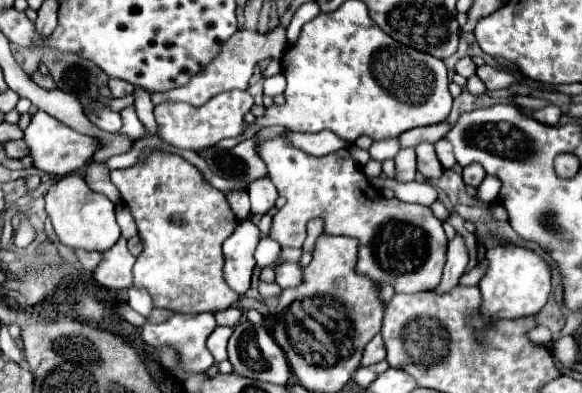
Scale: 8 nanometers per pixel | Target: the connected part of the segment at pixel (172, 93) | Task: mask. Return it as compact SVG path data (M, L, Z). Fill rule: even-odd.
M277 26L271 34L259 34L259 32L253 32L253 30L237 30L221 46L219 54L201 72L197 72L185 86L175 88L175 90L167 90L167 92L161 92L161 94L151 94L153 106L159 106L163 102L185 102L185 104L191 104L191 106L203 106L207 100L211 100L213 96L217 96L221 92L247 90L249 78L253 76L253 70L261 60L283 56L287 44L281 44L281 40L285 42L285 30L281 26Z

